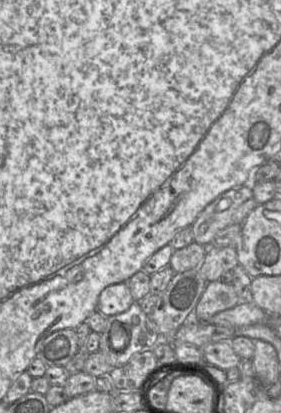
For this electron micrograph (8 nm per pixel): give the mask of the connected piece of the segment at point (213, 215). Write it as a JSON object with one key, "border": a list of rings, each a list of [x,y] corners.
{"border":[[[250,186],[224,192],[209,203],[191,224],[194,241],[210,246],[219,231],[233,224],[242,225],[256,206]]]}

